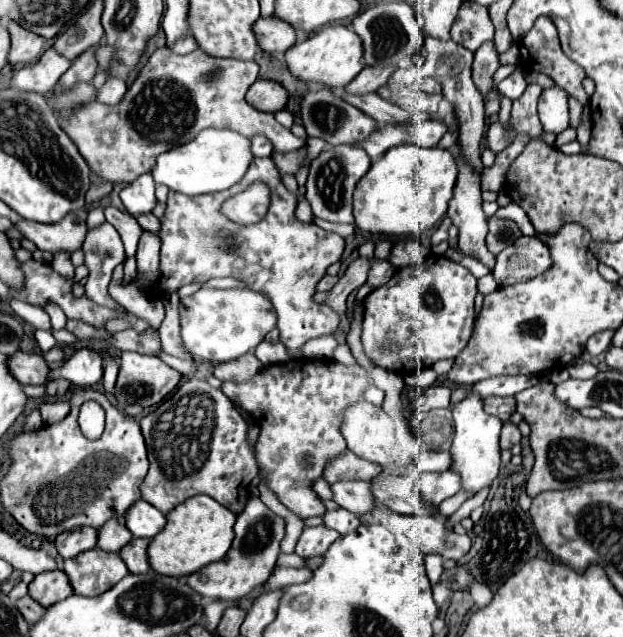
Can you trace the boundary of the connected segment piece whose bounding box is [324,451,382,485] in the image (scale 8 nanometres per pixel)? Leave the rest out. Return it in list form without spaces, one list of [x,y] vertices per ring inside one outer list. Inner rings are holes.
[[[346,451],[344,455],[332,459],[324,471],[324,479],[328,485],[336,481],[352,481],[352,479],[374,479],[382,473],[380,465],[370,465],[370,461],[364,461],[356,457],[352,451]]]

